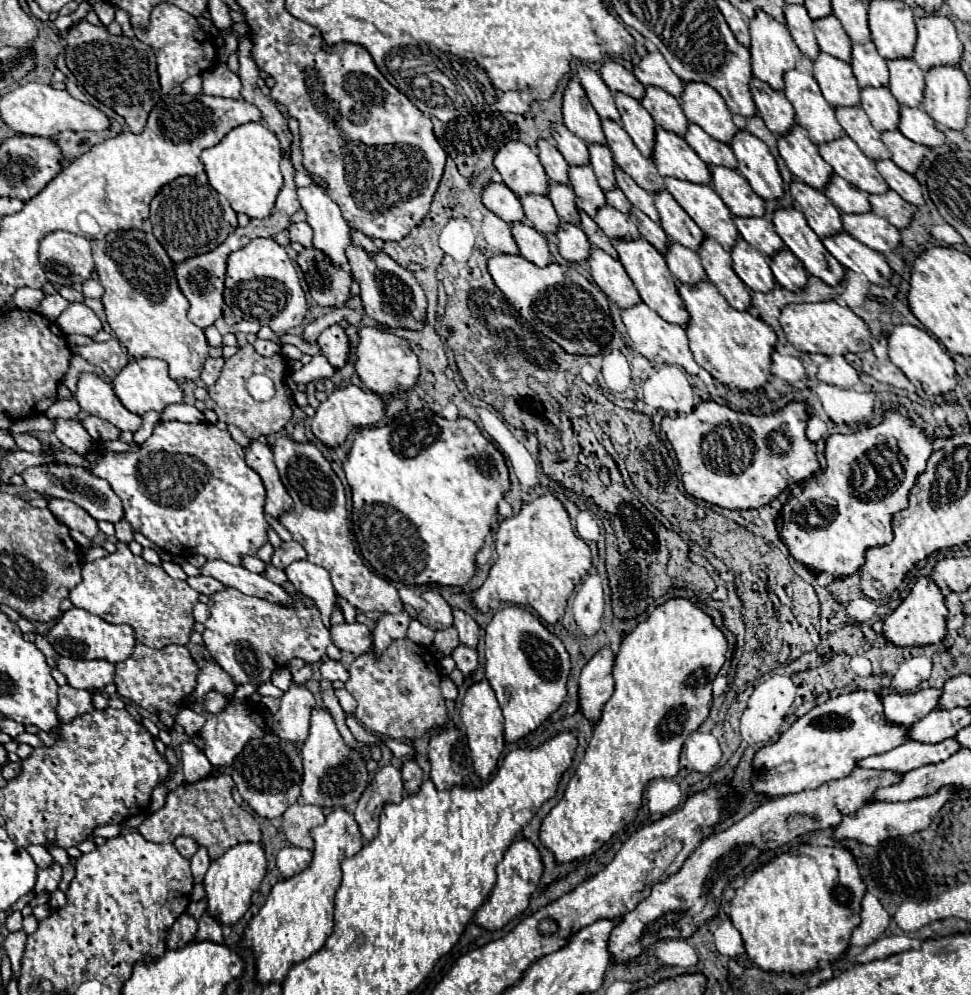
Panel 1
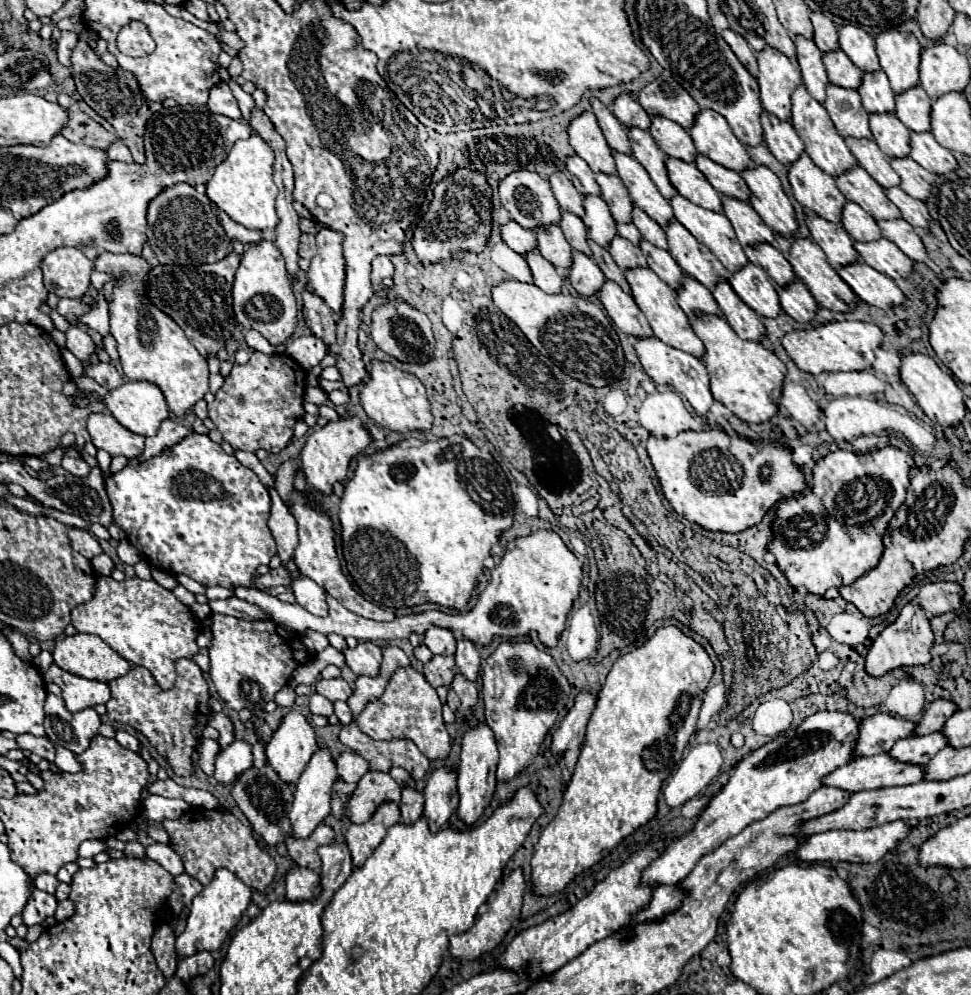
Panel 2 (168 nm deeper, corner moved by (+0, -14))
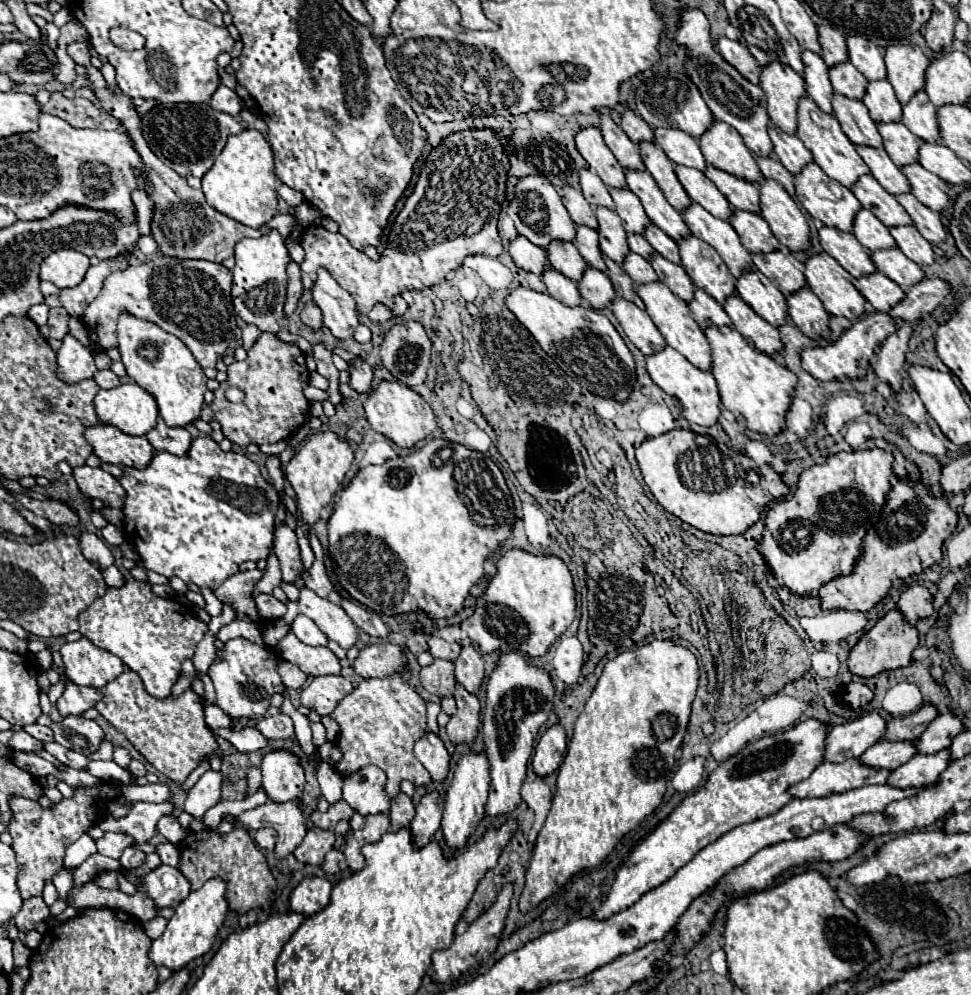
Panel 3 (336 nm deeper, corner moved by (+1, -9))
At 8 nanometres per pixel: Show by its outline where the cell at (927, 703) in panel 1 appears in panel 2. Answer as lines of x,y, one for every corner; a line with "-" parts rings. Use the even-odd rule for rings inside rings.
876,713
872,717
866,717
858,725
858,743
854,745
854,757
888,753
898,739
910,737
912,729
912,721
898,719
894,715

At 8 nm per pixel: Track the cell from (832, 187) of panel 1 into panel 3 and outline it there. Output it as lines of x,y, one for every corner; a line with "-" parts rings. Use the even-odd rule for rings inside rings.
861,208
855,214
855,222
853,222
853,236
869,250
881,250
881,248
893,248
895,240
889,234
887,226
875,218
873,212

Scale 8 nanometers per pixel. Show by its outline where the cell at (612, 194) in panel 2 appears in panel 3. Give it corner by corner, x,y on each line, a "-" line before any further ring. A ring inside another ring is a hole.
609,188
611,198
615,200
615,212
619,214
623,228
627,232
643,234
645,226
649,224
649,218
639,202
639,198
629,188

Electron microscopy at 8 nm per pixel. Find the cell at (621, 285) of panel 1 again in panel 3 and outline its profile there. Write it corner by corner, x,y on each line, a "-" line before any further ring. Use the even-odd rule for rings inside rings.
615,296
611,302
611,312
619,320
623,332
627,338
643,352
643,354
653,354
665,348
665,340
653,320
647,316
645,310
637,308
633,302
625,300
623,296

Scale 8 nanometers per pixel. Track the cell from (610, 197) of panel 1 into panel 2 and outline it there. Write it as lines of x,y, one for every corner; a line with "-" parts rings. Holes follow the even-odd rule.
620,223
618,225
618,235
622,235
624,239
628,239
630,243
634,243
634,245
638,245
640,241
642,241
642,235
640,235
640,231
632,225
632,223

